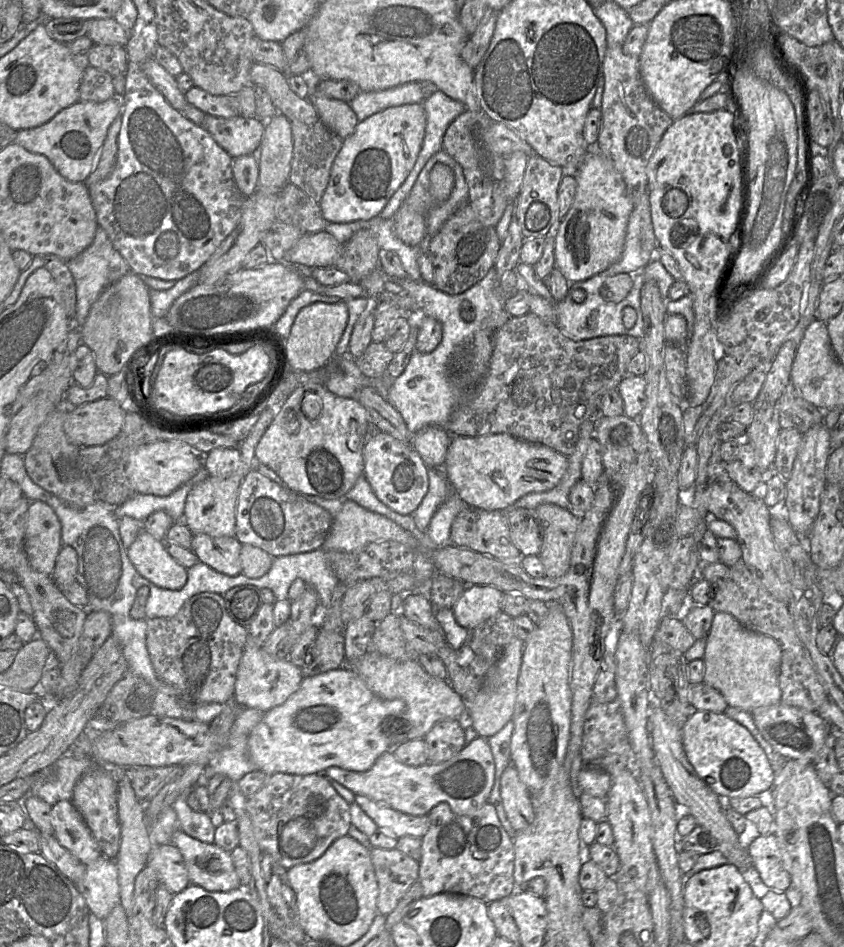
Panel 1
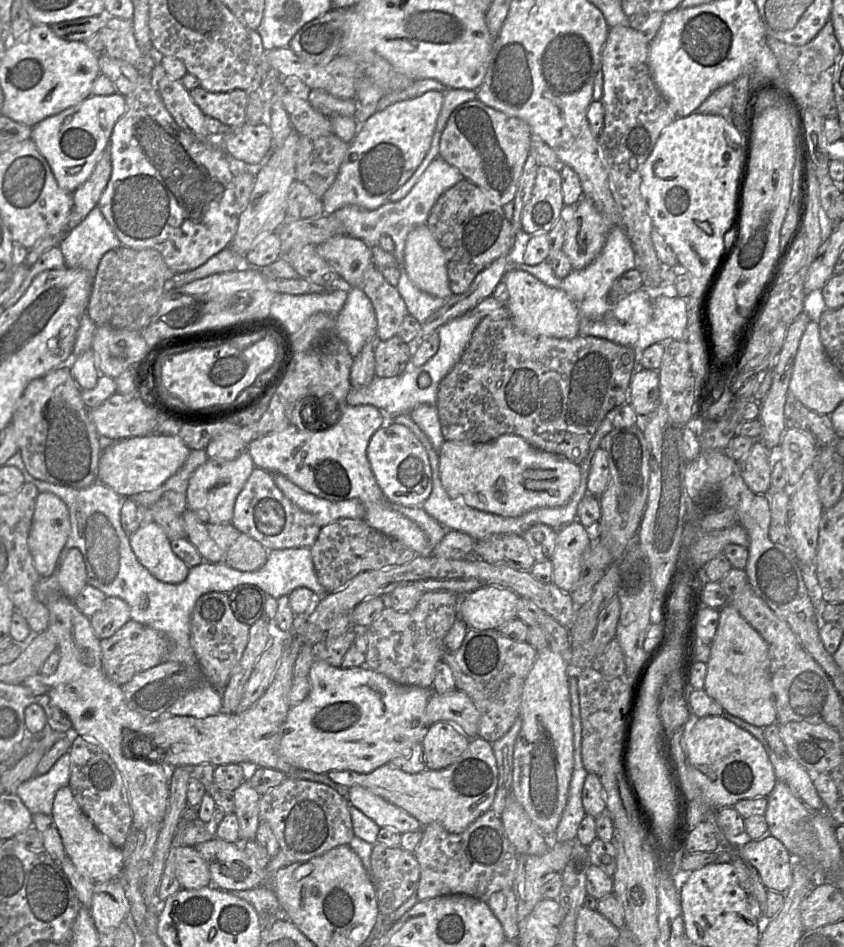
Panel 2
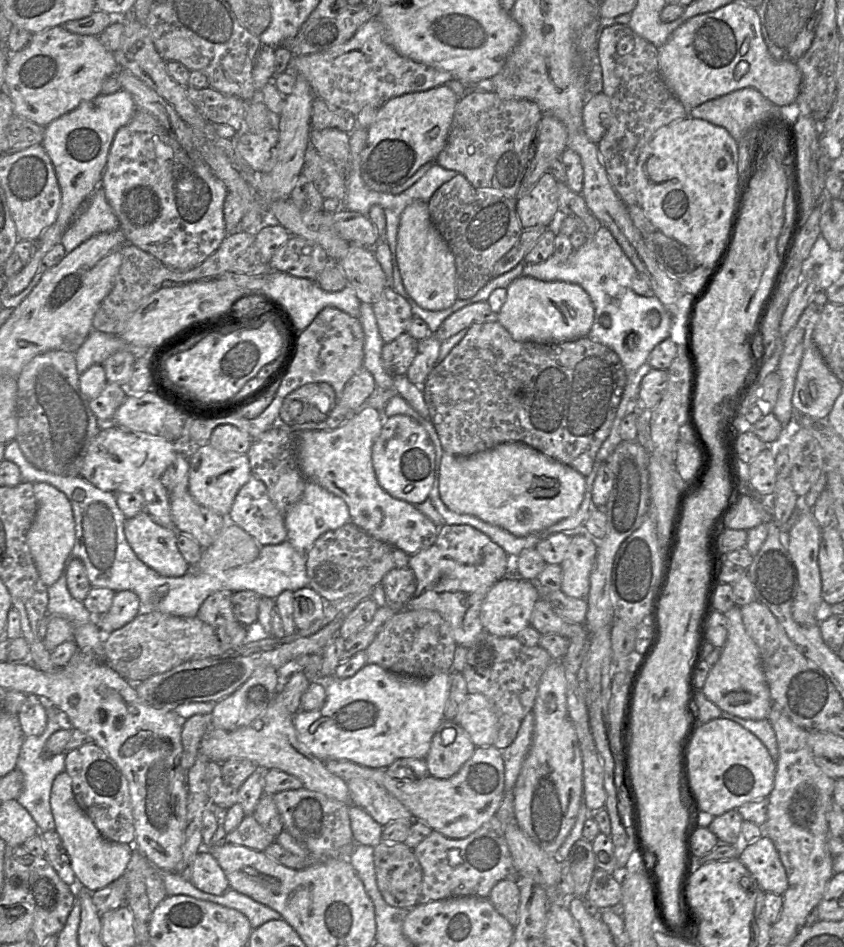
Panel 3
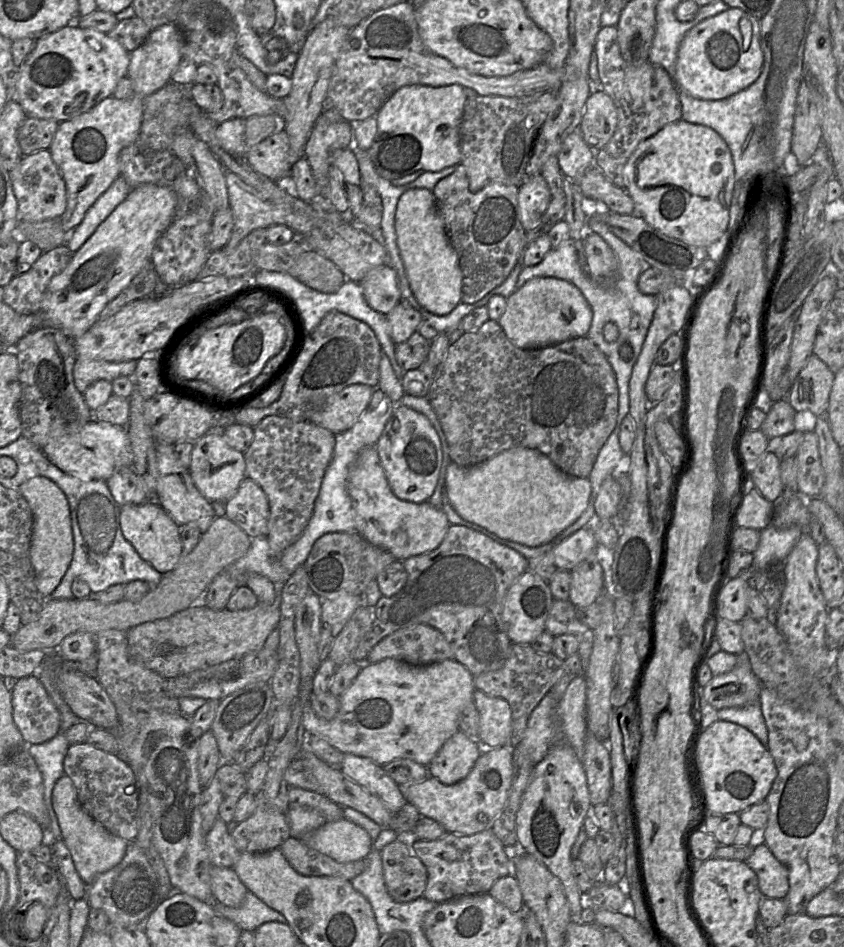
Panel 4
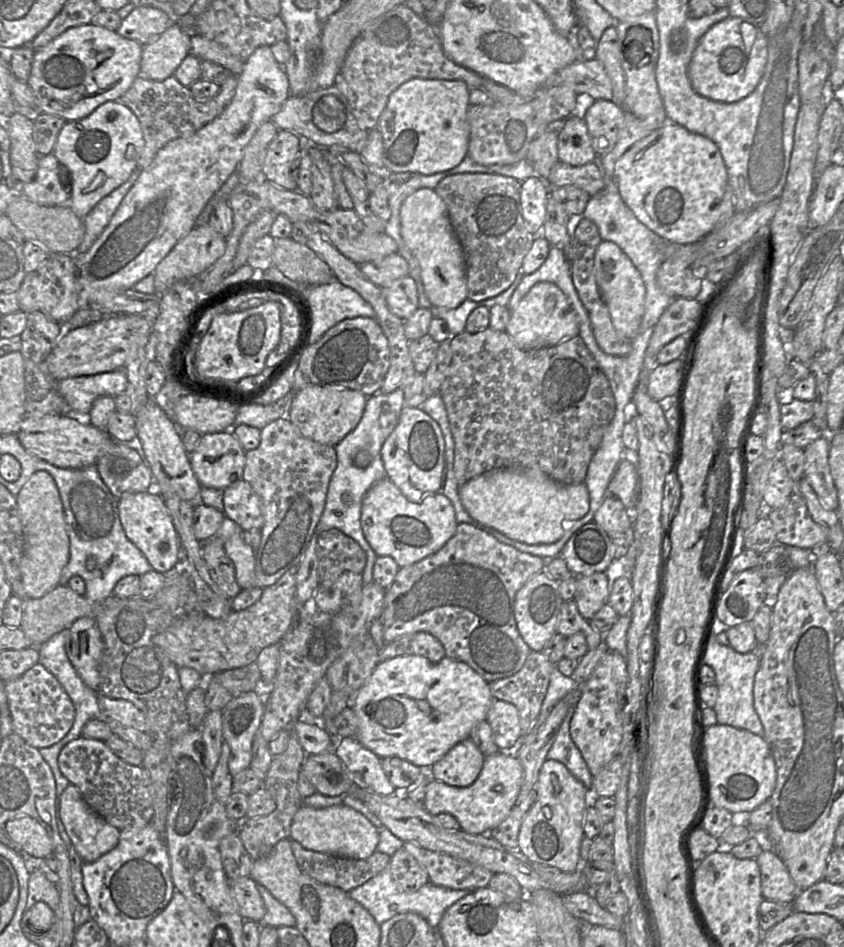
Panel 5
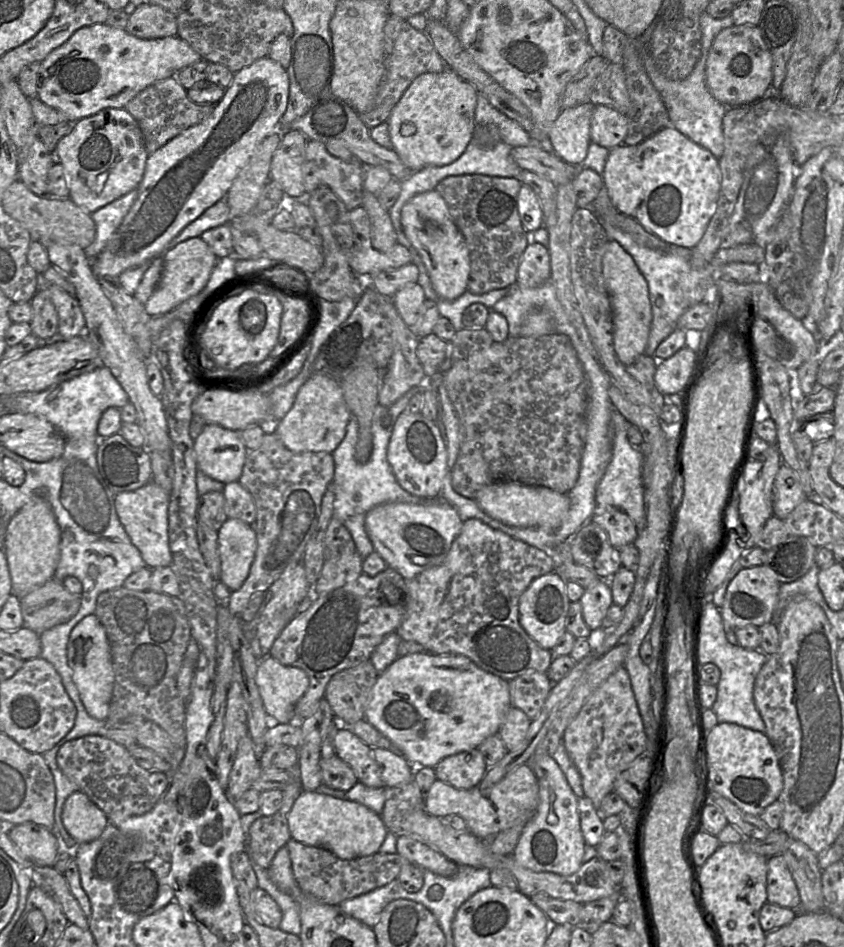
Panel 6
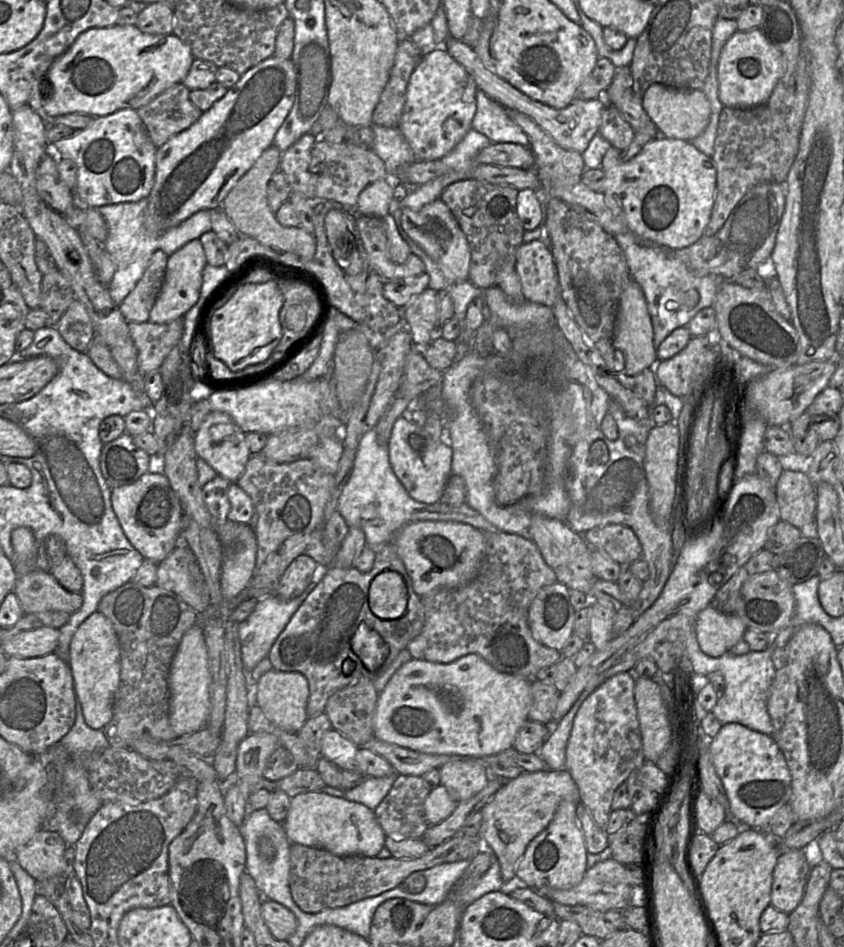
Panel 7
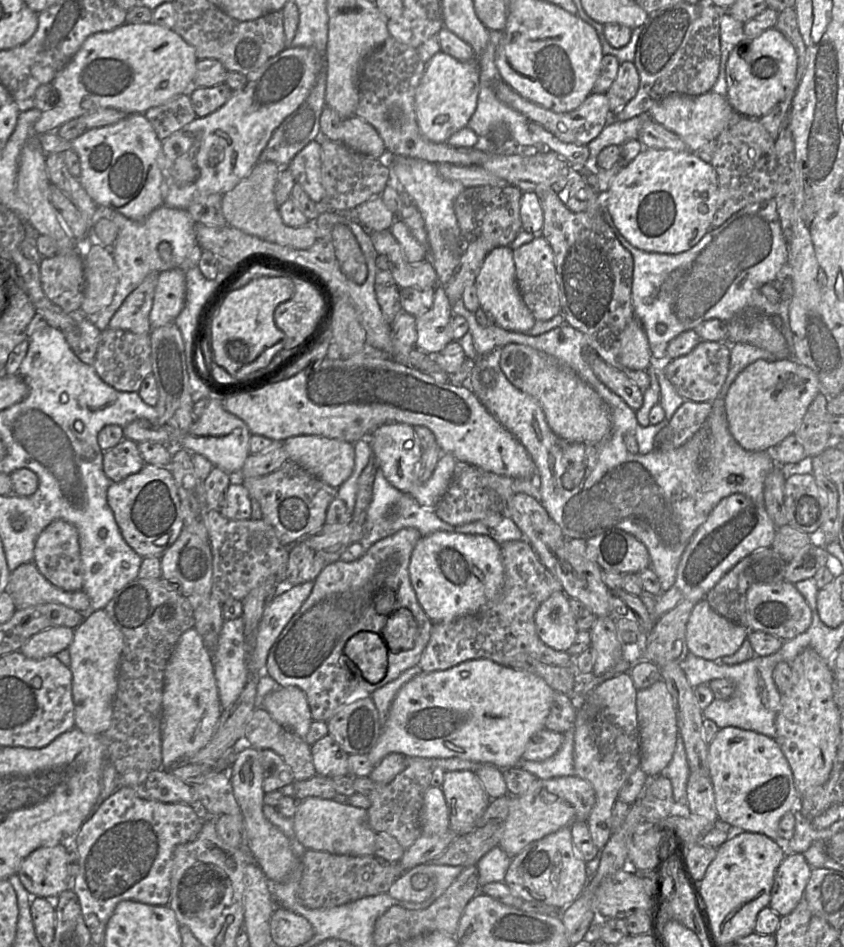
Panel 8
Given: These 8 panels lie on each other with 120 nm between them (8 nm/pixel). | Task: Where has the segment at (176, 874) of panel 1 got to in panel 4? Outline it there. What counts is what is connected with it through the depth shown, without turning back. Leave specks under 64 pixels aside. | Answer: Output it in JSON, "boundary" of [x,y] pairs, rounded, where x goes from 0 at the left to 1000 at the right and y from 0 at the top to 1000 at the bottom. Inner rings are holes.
{"boundary":[[[252,913],[249,920],[250,940],[256,952],[267,957],[283,958],[294,942],[276,917]]]}

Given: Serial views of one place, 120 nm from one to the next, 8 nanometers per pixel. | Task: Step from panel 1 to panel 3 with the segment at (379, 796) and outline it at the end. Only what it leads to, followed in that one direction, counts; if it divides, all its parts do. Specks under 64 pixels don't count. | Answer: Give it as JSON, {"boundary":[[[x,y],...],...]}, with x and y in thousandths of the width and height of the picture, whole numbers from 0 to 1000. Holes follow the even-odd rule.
{"boundary":[[[585,787],[564,789],[546,812],[531,823],[505,818],[498,823],[463,820],[457,812],[447,812],[410,803],[383,804],[387,812],[410,827],[418,822],[440,824],[470,843],[491,862],[513,876],[536,886],[552,885],[584,863],[597,842],[597,804],[595,793]]]}

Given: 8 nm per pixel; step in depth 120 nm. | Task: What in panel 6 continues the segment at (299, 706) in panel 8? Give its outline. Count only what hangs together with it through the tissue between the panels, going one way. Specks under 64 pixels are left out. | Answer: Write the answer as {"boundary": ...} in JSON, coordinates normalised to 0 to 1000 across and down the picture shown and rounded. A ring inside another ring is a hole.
{"boundary":[[[318,692],[306,700],[303,722],[316,756],[331,765],[350,762],[350,747],[366,724],[361,709],[332,701]]]}

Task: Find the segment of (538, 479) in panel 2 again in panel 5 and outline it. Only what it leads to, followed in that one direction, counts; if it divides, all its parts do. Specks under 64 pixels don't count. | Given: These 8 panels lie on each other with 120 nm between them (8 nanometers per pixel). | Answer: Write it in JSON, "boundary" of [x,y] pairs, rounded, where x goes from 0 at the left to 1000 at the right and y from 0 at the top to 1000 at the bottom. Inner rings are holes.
{"boundary":[[[637,493],[583,495],[544,513],[552,541],[564,550],[622,574],[661,571],[678,553],[694,544],[699,527],[695,513],[662,510]]]}

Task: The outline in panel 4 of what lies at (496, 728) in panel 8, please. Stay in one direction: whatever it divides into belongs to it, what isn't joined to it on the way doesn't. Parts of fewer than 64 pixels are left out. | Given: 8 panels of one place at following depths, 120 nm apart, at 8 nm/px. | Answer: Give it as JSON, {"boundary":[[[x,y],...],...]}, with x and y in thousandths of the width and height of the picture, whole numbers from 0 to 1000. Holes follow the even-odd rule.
{"boundary":[[[366,625],[351,644],[350,671],[355,690],[359,766],[365,776],[380,778],[406,796],[434,799],[455,809],[470,801],[485,801],[507,809],[524,787],[543,769],[549,748],[560,739],[562,714],[538,696],[508,702],[487,702],[470,696],[429,700],[429,706],[403,735],[403,749],[393,760],[374,755],[368,746],[371,719],[380,701],[378,677],[382,633]]]}

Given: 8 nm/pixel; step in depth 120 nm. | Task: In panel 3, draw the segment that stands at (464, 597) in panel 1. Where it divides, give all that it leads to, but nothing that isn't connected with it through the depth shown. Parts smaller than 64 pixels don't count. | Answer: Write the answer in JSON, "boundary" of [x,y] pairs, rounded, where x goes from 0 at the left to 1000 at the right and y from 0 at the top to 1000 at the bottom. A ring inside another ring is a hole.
{"boundary":[[[614,607],[600,608],[578,624],[569,644],[569,654],[577,668],[590,673],[610,673],[628,661],[634,637],[640,633],[634,614],[618,611]]]}

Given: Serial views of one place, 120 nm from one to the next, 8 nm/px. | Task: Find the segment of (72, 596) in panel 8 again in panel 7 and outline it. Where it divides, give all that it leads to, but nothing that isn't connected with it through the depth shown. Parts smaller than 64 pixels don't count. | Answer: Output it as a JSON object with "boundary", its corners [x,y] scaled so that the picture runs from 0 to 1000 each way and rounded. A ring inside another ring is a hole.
{"boundary":[[[38,601],[20,609],[15,622],[27,647],[73,645],[90,646],[98,637],[96,625],[77,622],[58,603]]]}

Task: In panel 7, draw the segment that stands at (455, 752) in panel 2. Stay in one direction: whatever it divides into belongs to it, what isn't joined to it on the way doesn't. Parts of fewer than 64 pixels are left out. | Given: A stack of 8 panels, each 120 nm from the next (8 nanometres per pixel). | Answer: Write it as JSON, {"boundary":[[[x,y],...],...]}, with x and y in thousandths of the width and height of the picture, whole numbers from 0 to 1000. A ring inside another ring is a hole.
{"boundary":[[[564,801],[533,804],[519,813],[521,829],[530,833],[541,848],[560,842],[578,828],[576,807]]]}

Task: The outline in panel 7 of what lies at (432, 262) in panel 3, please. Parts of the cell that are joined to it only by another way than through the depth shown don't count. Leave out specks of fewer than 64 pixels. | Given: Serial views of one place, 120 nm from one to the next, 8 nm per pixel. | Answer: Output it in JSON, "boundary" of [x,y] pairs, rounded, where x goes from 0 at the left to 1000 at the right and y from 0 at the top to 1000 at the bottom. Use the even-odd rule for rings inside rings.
{"boundary":[[[523,209],[506,214],[498,221],[477,220],[475,233],[482,247],[519,280],[530,295],[538,299],[556,296],[557,263],[553,251]]]}

